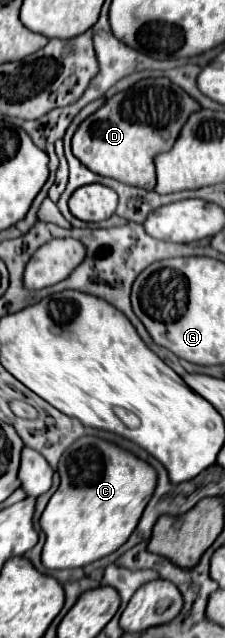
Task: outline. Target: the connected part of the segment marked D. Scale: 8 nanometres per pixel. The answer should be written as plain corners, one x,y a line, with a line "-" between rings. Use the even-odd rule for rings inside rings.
167,77
139,81
135,87
109,97
93,115
89,115
77,127
73,135
73,155
93,173
113,177
135,187
153,189
153,157
173,147
189,115
199,109
199,103
189,97
181,87
173,87

